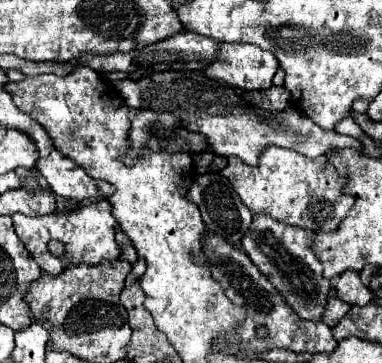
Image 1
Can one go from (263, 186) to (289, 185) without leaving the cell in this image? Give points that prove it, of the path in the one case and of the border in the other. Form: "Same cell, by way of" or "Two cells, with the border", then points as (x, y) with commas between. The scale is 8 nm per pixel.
Same cell, by way of (257, 189), (264, 195)

